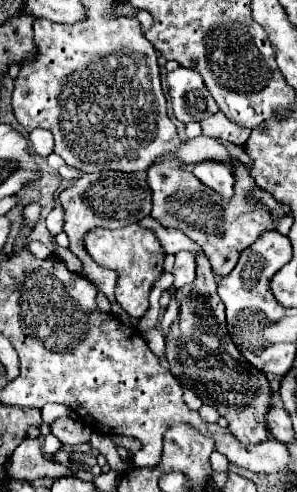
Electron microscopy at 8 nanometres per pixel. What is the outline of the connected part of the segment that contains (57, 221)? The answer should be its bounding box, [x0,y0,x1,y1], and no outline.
[45,204,63,234]

